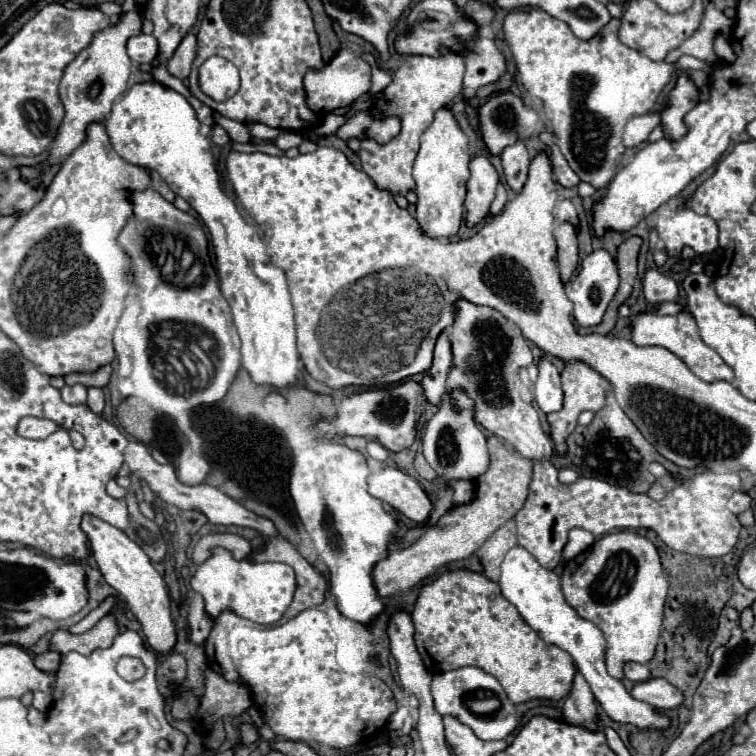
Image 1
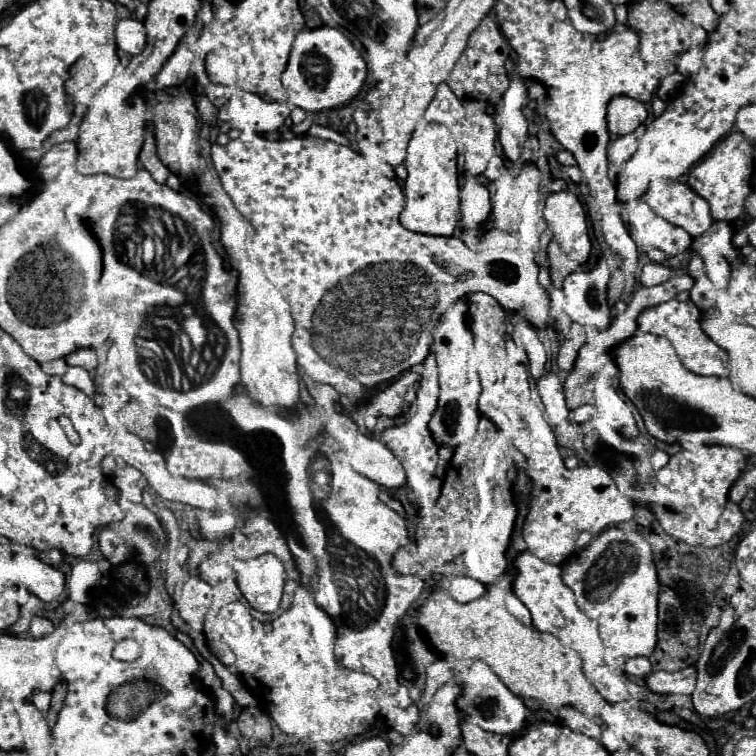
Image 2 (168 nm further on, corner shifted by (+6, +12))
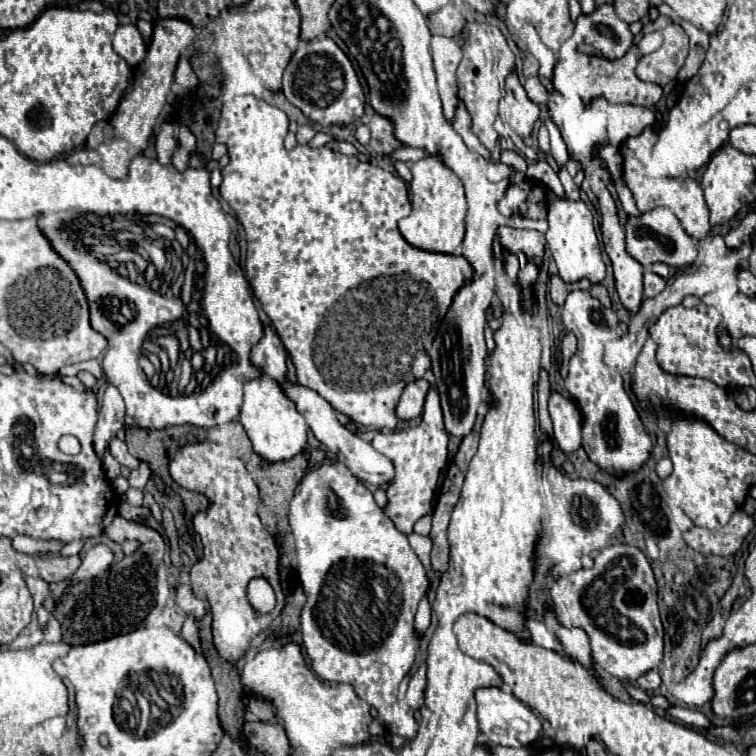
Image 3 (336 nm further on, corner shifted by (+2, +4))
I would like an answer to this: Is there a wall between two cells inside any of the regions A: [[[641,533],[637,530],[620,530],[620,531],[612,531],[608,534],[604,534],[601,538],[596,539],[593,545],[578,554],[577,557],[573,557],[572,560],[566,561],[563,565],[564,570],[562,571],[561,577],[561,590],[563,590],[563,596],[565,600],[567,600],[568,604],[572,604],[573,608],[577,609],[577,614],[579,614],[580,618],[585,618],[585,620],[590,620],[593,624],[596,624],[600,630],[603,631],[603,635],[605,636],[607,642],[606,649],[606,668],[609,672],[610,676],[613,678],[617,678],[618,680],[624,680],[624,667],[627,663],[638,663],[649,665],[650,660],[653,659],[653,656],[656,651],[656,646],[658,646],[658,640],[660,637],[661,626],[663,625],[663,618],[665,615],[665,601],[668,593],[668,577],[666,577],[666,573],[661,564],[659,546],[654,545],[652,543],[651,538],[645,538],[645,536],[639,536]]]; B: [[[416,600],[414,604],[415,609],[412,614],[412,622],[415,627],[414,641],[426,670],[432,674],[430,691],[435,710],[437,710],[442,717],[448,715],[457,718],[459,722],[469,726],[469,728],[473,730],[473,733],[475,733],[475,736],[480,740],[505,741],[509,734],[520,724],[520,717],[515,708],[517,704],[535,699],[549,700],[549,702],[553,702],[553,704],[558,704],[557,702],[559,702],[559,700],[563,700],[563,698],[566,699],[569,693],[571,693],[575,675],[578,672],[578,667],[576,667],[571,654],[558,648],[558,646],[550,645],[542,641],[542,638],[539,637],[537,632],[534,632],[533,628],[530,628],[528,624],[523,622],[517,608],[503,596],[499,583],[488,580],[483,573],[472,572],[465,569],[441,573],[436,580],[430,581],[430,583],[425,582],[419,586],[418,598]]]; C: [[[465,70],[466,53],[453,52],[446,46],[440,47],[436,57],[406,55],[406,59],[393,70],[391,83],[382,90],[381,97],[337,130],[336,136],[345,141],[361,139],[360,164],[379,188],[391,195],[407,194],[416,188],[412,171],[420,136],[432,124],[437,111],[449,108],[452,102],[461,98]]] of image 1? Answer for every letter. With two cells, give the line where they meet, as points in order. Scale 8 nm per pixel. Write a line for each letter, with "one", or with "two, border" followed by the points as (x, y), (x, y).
A: one
B: two, border (432, 675), (438, 671), (461, 666), (480, 667), (498, 681), (506, 695), (516, 704)
C: two, border (368, 107), (382, 117), (395, 117), (400, 128), (385, 143), (371, 136), (361, 139)

